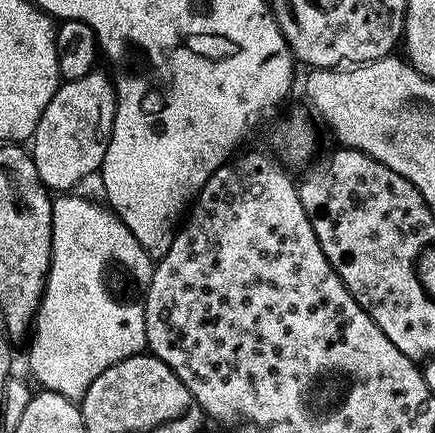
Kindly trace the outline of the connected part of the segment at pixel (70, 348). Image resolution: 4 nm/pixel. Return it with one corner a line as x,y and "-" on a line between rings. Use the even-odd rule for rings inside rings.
79,194
56,195
51,206
51,268
47,272
47,285
43,291
43,300
39,303
39,313
35,315
33,331
29,336
31,349
27,352
27,364
31,367
33,375
51,376
51,384
49,384
50,391
79,402
82,401
85,390
89,390
89,386
93,386
93,378
97,378
97,374
105,374
105,370
109,370
109,366
113,366
125,358
140,355
147,346
147,339
145,338
145,314
143,313
142,303
135,302
135,304
130,304
127,300
118,300
107,289
107,267
110,264
120,264
125,271
131,272
133,279
146,282
151,278
153,261
151,257
145,254
145,250
141,250
141,242
137,242
137,238
133,238
133,234
119,221
118,216
115,215
110,207
104,206
102,203
100,203
101,205
94,204
93,201
86,200
83,196
75,195

